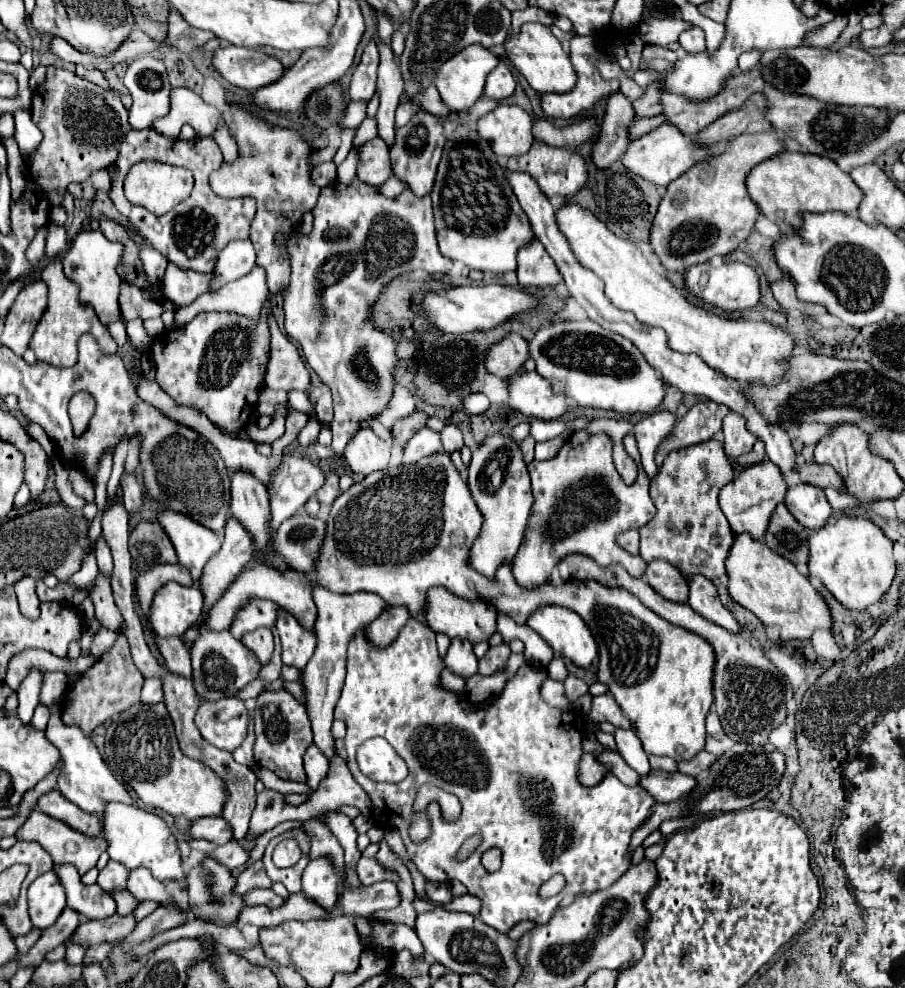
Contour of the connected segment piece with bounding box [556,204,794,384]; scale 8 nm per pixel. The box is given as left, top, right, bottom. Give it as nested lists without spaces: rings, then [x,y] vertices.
[[[562,204],[556,212],[556,218],[560,232],[570,242],[570,248],[580,264],[602,278],[604,294],[608,300],[616,308],[632,312],[638,322],[662,328],[672,350],[684,354],[692,352],[700,356],[708,366],[722,370],[726,376],[736,378],[740,384],[750,384],[754,380],[776,384],[782,378],[786,366],[780,362],[788,360],[794,350],[794,340],[788,332],[764,320],[722,318],[692,304],[666,280],[660,268],[656,270],[650,266],[634,242],[618,238],[604,226],[604,222],[576,204]]]

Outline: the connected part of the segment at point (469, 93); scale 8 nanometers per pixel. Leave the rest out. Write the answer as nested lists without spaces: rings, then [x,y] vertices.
[[[474,44],[474,46],[468,46],[464,48],[462,52],[454,54],[452,58],[448,58],[440,70],[436,72],[436,80],[434,80],[434,86],[438,88],[440,92],[440,98],[442,102],[450,108],[450,110],[468,110],[484,92],[484,82],[486,82],[486,76],[492,68],[498,66],[498,56],[494,56],[492,52],[488,52],[486,48],[482,48],[480,44]]]

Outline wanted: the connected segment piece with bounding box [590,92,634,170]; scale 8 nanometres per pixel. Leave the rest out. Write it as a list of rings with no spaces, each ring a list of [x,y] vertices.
[[[618,92],[608,98],[604,120],[600,124],[598,138],[592,146],[592,162],[598,170],[606,170],[616,160],[622,158],[630,140],[626,136],[626,126],[634,120],[634,110],[630,100]]]

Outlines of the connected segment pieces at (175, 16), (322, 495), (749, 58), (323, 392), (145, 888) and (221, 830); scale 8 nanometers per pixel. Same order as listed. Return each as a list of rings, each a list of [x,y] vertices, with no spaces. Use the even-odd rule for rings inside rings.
[[[170,8],[170,32],[166,38],[166,44],[176,46],[182,52],[190,52],[194,46],[202,46],[212,38],[210,32],[206,30],[196,30],[192,28],[178,12],[176,8]]]
[[[328,474],[328,476],[326,476],[326,484],[318,490],[318,500],[320,500],[320,504],[332,504],[338,494],[340,494],[338,474]]]
[[[744,52],[744,54],[740,54],[740,58],[738,58],[738,68],[740,70],[752,70],[758,62],[760,62],[760,52]]]
[[[322,384],[318,389],[319,396],[318,402],[316,402],[316,414],[318,418],[324,418],[324,424],[330,426],[330,422],[333,420],[333,400],[330,389]]]
[[[136,868],[136,870],[130,872],[128,890],[130,890],[140,902],[154,900],[154,902],[158,902],[160,906],[174,904],[174,896],[166,890],[166,886],[164,886],[162,882],[154,880],[146,868]]]
[[[222,816],[196,820],[190,828],[190,834],[192,834],[192,838],[204,838],[214,844],[226,844],[234,838],[230,824]]]

